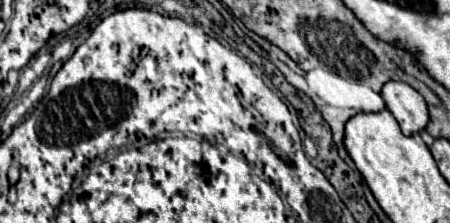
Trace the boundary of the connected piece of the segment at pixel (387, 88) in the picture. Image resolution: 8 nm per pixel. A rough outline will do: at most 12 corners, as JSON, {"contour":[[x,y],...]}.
{"contour":[[405,82],[381,90],[405,136],[429,124],[425,98]]}

